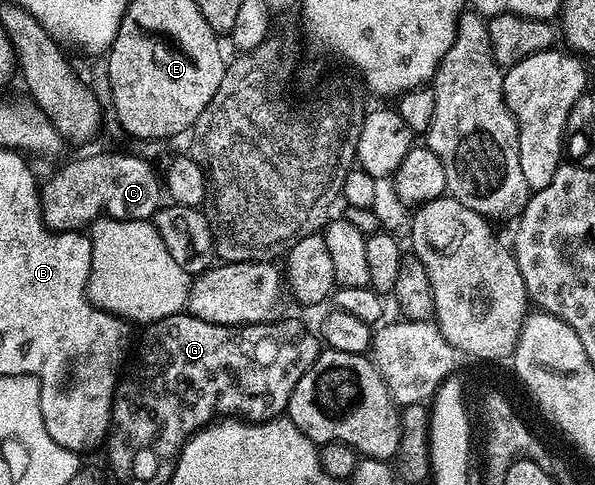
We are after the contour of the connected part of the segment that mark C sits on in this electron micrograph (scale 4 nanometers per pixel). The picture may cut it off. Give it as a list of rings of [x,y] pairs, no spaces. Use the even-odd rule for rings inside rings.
[[[103,152],[100,156],[87,156],[84,160],[75,160],[63,169],[52,171],[46,177],[41,188],[43,202],[43,220],[54,232],[73,232],[94,225],[102,216],[111,216],[115,220],[150,221],[159,211],[165,200],[165,188],[161,176],[147,160],[139,156],[130,156],[127,152]]]

